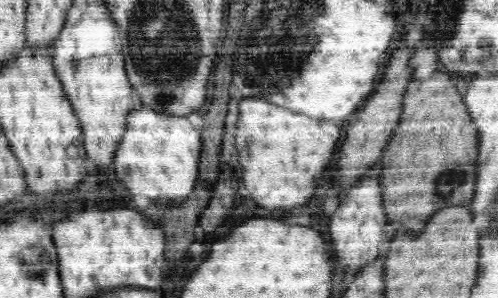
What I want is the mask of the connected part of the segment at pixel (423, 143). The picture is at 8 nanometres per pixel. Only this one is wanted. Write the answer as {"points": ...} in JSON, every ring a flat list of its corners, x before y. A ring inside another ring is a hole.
{"points":[[433,74,429,80,419,86,413,82,413,88,405,96,405,116,397,124,391,140,385,146,381,158,382,203,386,222,399,222,403,228,413,228,420,233,425,223,443,208,450,205,471,205,479,176,479,128,473,126,463,100,447,74]]}

